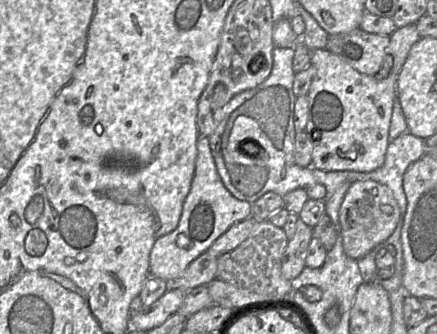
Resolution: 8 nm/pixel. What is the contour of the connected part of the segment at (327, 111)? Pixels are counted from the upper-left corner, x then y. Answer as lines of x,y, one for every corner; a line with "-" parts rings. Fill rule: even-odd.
415,24
395,29
386,48
386,55
392,57
392,68
382,79
356,71
326,49
310,50
314,77
307,94
308,119
305,132
311,141
312,168
367,173
383,165
389,144
398,75
411,47
420,38

